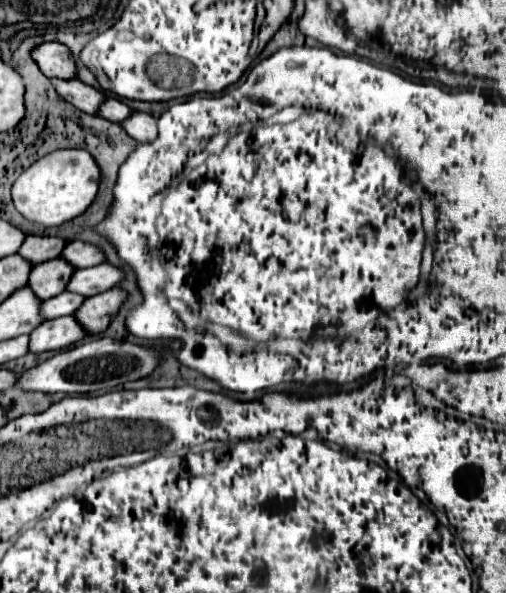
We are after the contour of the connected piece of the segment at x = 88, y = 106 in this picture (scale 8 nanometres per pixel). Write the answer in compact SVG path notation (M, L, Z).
M50 79L56 93L72 103L76 109L84 111L84 113L96 113L96 107L100 105L100 99L106 97L102 91L78 81L78 79Z

